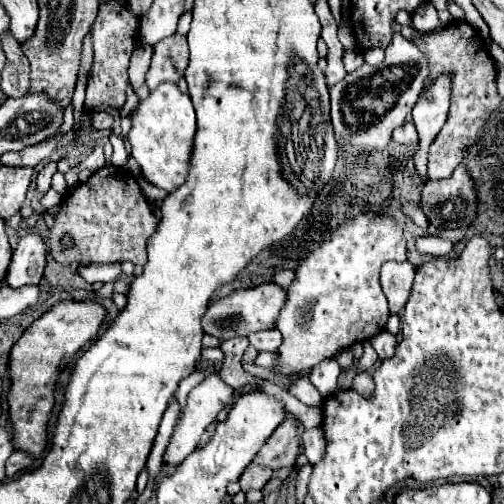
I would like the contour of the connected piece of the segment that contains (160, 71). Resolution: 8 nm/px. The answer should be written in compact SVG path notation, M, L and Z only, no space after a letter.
M172 35L154 45L154 55L150 69L146 73L148 87L158 87L158 83L170 81L178 83L188 67L188 43L186 35Z

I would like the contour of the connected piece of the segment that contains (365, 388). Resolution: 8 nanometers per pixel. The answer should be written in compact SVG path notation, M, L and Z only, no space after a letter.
M358 373L358 375L354 377L354 381L352 381L352 389L354 389L356 393L360 393L362 397L364 397L364 395L370 397L372 391L374 391L374 381L372 381L370 373Z

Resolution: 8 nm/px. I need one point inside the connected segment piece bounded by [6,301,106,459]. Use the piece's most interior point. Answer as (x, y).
(33, 362)

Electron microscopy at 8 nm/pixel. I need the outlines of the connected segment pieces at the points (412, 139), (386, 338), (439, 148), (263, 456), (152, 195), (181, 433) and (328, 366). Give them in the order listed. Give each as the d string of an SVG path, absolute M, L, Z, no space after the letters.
M406 121L404 125L396 127L394 133L392 133L392 139L398 141L398 143L404 143L404 145L414 145L418 143L418 133L416 133L416 127L412 121Z
M382 331L376 337L372 337L370 343L372 343L372 347L374 347L374 351L378 353L380 359L388 359L396 351L396 337L388 331Z
M454 21L440 33L426 33L426 37L418 41L418 47L426 51L426 57L430 61L430 79L446 71L454 73L448 121L438 133L436 141L430 145L428 153L428 179L440 181L452 175L452 171L458 167L462 159L462 151L466 151L466 147L478 139L478 135L486 127L490 111L494 111L494 107L498 107L502 99L496 91L496 67L488 53L488 47L476 33L476 29L466 21Z
M288 415L284 423L278 425L278 431L266 441L266 447L258 451L254 463L262 463L262 467L280 469L294 467L296 457L300 455L300 437L298 437L298 421Z
M140 181L140 187L142 187L142 191L144 191L144 195L146 195L146 199L152 203L152 201L156 201L156 199L164 199L166 197L166 191L162 191L162 189L158 189L158 187L154 187L154 185L150 185L150 183L144 183L144 181Z
M212 373L204 383L200 383L198 387L194 387L190 393L188 393L188 403L174 427L174 433L166 445L166 451L164 451L164 463L166 465L180 465L200 443L202 439L202 433L208 429L210 423L216 421L216 415L220 409L224 409L230 401L234 399L234 389L228 387L220 377L218 373Z
M326 359L324 363L318 363L310 373L308 379L310 383L320 391L320 395L332 395L336 389L336 381L340 375L340 365L336 359Z

